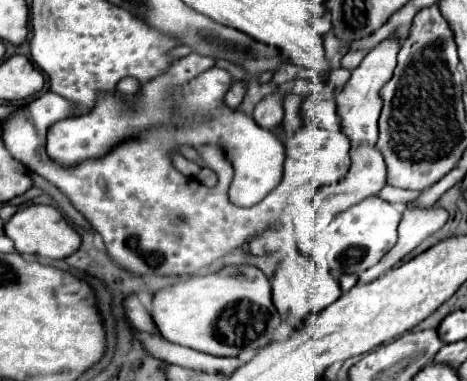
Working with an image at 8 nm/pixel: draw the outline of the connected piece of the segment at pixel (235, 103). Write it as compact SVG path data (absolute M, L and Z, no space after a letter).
M238 80L237 87L233 87L233 89L229 90L229 95L225 95L224 104L228 106L228 108L238 108L240 106L240 102L242 102L244 98L244 94L246 92L246 80Z

